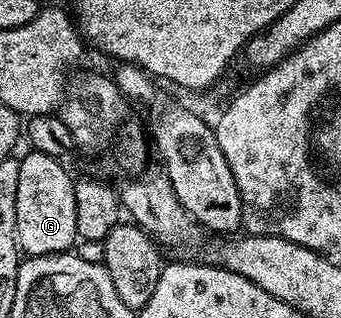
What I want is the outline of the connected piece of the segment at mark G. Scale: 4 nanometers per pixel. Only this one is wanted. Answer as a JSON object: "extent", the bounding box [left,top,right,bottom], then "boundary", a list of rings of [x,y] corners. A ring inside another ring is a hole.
{"extent":[16,151,78,257],"boundary":[[[28,151],[25,157],[19,158],[20,166],[18,167],[18,199],[16,200],[16,244],[21,254],[28,257],[41,257],[42,255],[50,255],[51,253],[67,253],[77,244],[78,238],[76,235],[76,212],[74,211],[74,187],[76,181],[74,177],[68,174],[68,169],[64,166],[65,162],[58,157],[50,155],[42,155],[35,151]]]}

